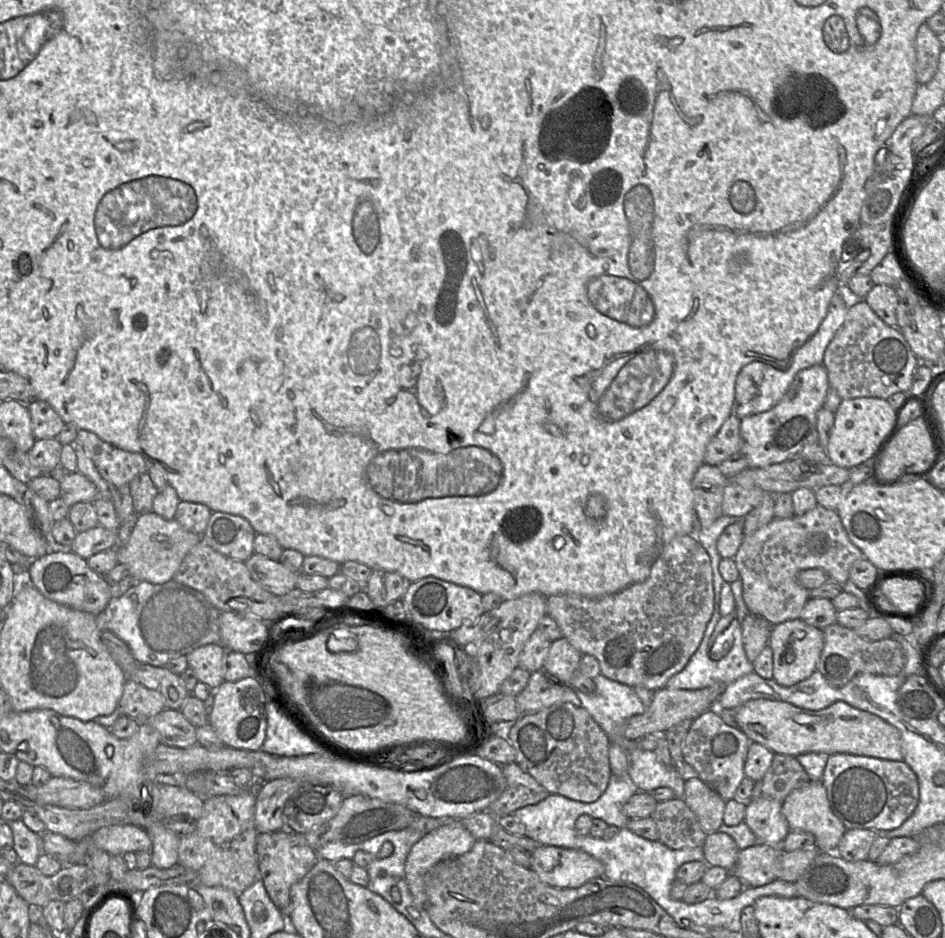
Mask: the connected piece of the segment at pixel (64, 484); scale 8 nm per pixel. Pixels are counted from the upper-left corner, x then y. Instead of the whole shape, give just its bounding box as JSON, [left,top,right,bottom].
[59,472,99,506]

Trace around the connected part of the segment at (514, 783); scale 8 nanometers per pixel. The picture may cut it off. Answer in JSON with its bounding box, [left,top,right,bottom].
[486,763,550,819]

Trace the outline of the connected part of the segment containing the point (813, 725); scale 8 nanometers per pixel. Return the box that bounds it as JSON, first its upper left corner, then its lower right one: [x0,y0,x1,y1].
[736,699,903,761]

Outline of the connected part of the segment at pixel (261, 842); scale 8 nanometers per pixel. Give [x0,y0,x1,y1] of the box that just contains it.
[256,829,319,913]

